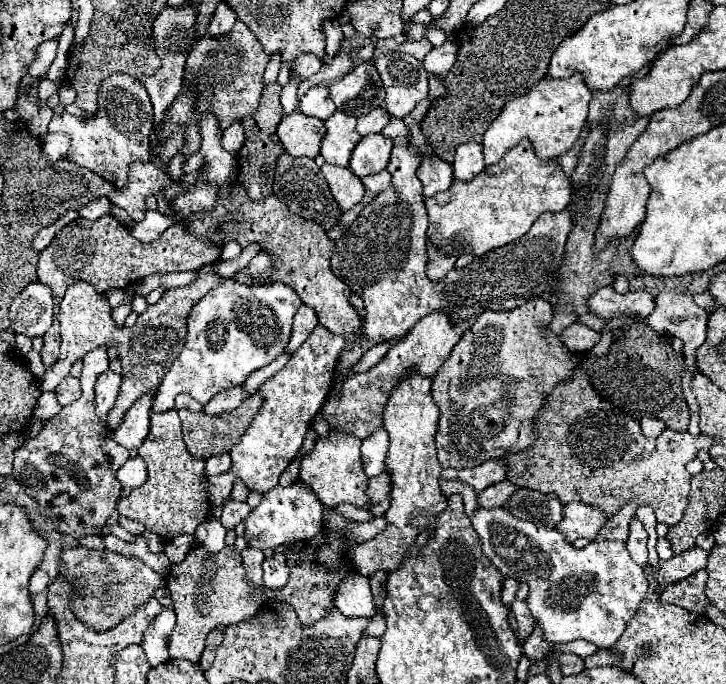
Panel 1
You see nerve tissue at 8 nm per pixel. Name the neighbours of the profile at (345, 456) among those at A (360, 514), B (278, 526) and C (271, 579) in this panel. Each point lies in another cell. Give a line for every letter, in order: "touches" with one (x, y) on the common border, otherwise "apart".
A: touches (352, 504)
B: touches (312, 490)
C: apart

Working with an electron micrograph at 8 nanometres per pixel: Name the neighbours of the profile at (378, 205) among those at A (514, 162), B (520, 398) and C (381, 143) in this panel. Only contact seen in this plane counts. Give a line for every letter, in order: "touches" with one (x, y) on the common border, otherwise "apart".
A: touches (525, 233)
B: touches (508, 310)
C: touches (389, 157)

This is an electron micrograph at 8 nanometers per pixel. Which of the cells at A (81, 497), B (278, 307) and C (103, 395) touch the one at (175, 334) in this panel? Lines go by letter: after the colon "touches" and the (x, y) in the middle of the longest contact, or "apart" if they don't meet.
A: touches (93, 349)
B: touches (186, 329)
C: touches (115, 399)

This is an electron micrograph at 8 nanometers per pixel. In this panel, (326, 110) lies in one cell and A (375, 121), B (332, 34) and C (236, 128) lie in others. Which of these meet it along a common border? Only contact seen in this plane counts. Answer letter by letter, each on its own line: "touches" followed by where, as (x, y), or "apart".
A: apart
B: apart
C: apart

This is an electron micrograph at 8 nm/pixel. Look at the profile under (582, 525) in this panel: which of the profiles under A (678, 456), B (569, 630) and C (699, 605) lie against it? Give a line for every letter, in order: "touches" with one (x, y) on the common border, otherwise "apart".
A: touches (589, 504)
B: touches (563, 536)
C: apart

